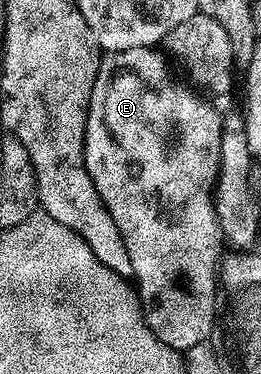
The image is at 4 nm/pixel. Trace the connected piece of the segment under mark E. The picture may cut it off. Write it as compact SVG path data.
M138 47L124 51L109 51L100 58L97 77L93 81L93 93L87 110L83 156L85 157L85 169L97 189L105 209L109 209L109 217L113 217L113 225L117 225L125 249L129 253L131 275L134 286L139 292L139 302L143 304L145 321L153 329L155 335L165 341L165 345L169 345L175 351L185 353L189 349L193 349L193 345L208 342L217 327L217 272L221 266L221 252L224 250L222 247L223 243L225 244L225 236L223 230L219 228L213 192L215 181L219 178L223 115L220 112L215 112L207 104L210 102L202 94L196 93L190 86L184 85L182 82L179 84L171 76L170 69L167 68L168 60L162 54L159 56L157 52L155 47Z

